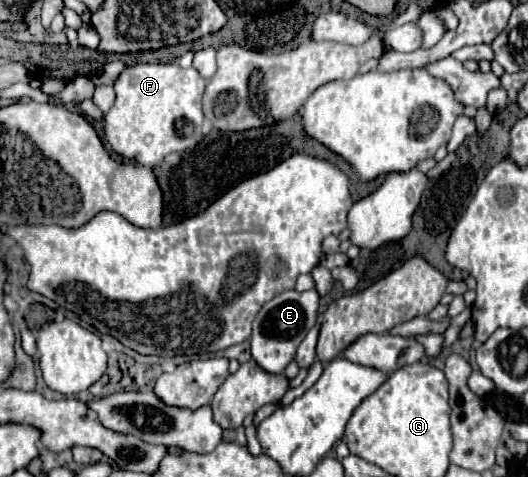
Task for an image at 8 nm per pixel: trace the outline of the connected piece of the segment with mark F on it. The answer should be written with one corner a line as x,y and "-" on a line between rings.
137,64
137,66
125,68
113,82
113,88
117,98
113,108
105,114
105,138
111,144
111,150
115,154
133,158
143,166
159,166
163,164
167,154
195,148
197,142
203,138
201,96
205,90
205,80
195,68
185,70
177,64

